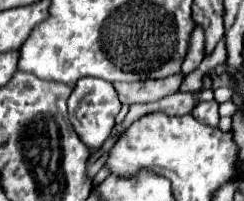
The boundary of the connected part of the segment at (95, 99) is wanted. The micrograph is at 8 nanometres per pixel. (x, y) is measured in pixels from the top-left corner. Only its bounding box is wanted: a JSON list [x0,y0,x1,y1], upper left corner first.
[68,77,120,153]

